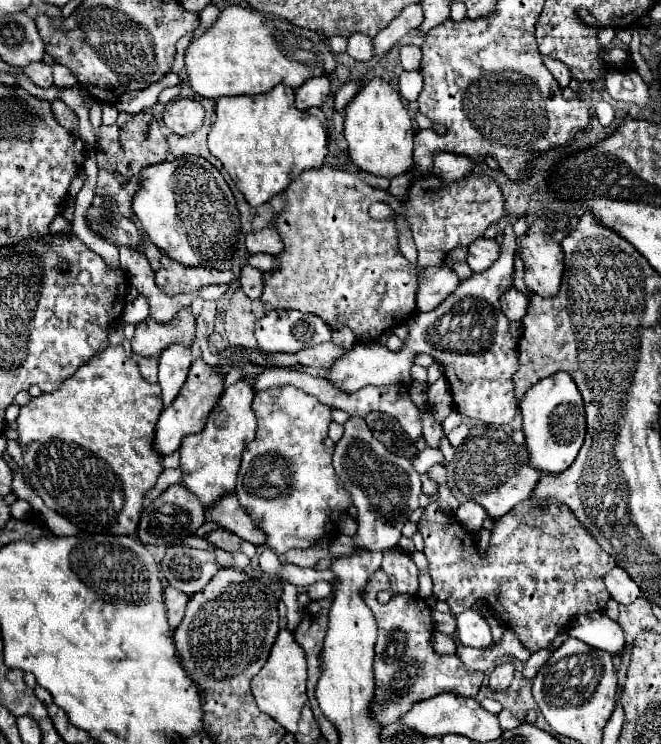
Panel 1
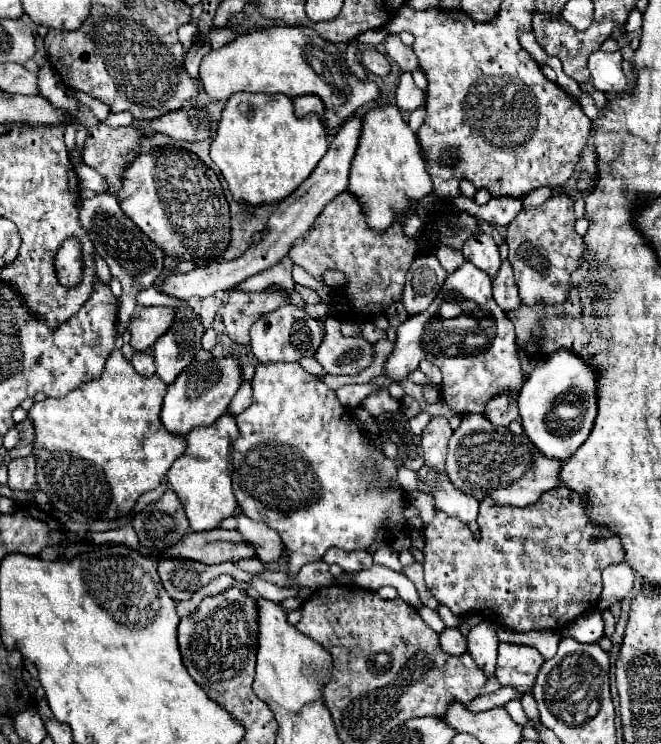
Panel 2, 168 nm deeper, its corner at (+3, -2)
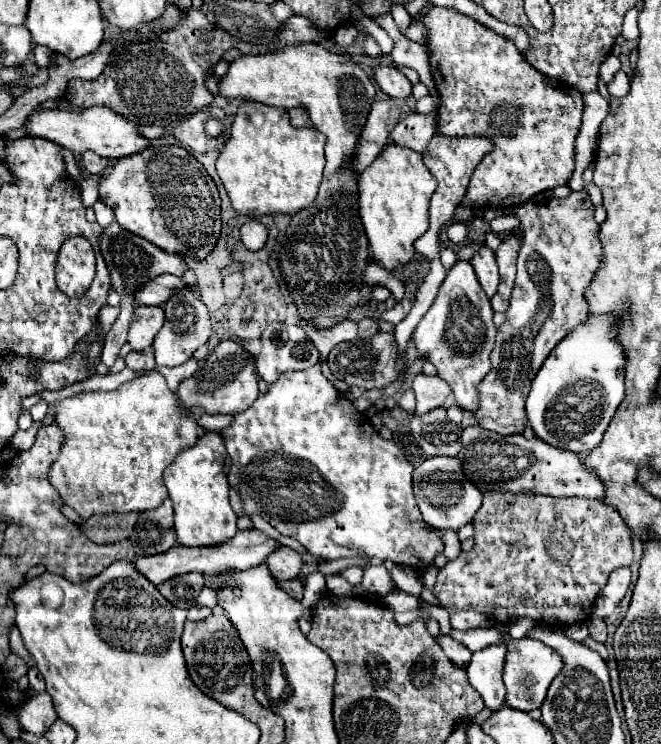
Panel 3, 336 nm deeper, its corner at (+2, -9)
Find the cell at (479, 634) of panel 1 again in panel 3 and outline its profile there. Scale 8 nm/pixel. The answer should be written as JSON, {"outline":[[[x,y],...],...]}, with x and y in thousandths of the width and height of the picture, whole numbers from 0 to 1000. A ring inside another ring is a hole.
{"outline":[[[743,866],[713,882],[707,895],[713,922],[728,933],[734,949],[743,957],[752,957],[764,949],[764,922],[758,914],[761,892],[764,892],[767,866]]]}

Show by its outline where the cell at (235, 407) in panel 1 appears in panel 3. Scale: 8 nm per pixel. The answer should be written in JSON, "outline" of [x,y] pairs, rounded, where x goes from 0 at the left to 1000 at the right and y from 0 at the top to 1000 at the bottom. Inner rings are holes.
{"outline":[[[313,581],[292,602],[277,605],[247,634],[256,669],[265,685],[265,718],[274,734],[331,734],[359,718],[359,691],[346,677],[346,648],[337,637],[343,613],[334,583]]]}

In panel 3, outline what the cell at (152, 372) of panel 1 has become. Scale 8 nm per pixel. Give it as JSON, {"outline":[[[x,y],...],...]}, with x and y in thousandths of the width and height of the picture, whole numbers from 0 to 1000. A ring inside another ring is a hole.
{"outline":[[[198,470],[189,478],[189,487],[198,497],[231,497],[234,495],[234,484],[231,484],[231,470],[219,470],[219,473],[204,473]]]}

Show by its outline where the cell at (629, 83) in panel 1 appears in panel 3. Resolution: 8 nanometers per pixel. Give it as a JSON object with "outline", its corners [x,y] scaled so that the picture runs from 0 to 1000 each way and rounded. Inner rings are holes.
{"outline":[[[921,73],[921,78],[909,86],[909,97],[906,97],[906,105],[912,108],[912,110],[924,110],[927,108],[927,102],[930,102],[930,97],[939,91],[939,83],[936,83],[936,78],[933,75],[927,75],[927,73]]]}

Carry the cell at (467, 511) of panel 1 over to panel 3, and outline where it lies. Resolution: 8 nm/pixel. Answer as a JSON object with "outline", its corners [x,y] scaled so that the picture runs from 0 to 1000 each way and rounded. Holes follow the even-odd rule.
{"outline":[[[655,613],[625,632],[625,664],[640,691],[640,699],[655,710],[694,712],[710,704],[728,680],[728,659],[700,637],[697,621],[679,613]]]}

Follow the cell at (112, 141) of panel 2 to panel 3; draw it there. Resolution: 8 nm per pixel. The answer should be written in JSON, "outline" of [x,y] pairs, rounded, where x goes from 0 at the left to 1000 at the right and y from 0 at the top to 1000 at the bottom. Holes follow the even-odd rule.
{"outline":[[[129,204],[126,207],[126,223],[129,223],[129,228],[135,234],[153,234],[159,228],[159,223],[162,223],[162,215],[147,210],[144,204]]]}

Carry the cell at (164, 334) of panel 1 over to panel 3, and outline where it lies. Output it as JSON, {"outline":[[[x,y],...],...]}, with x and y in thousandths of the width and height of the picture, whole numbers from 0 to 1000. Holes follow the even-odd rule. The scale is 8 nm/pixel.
{"outline":[[[204,411],[195,441],[195,462],[201,470],[225,470],[234,449],[247,438],[247,414],[241,411]]]}

